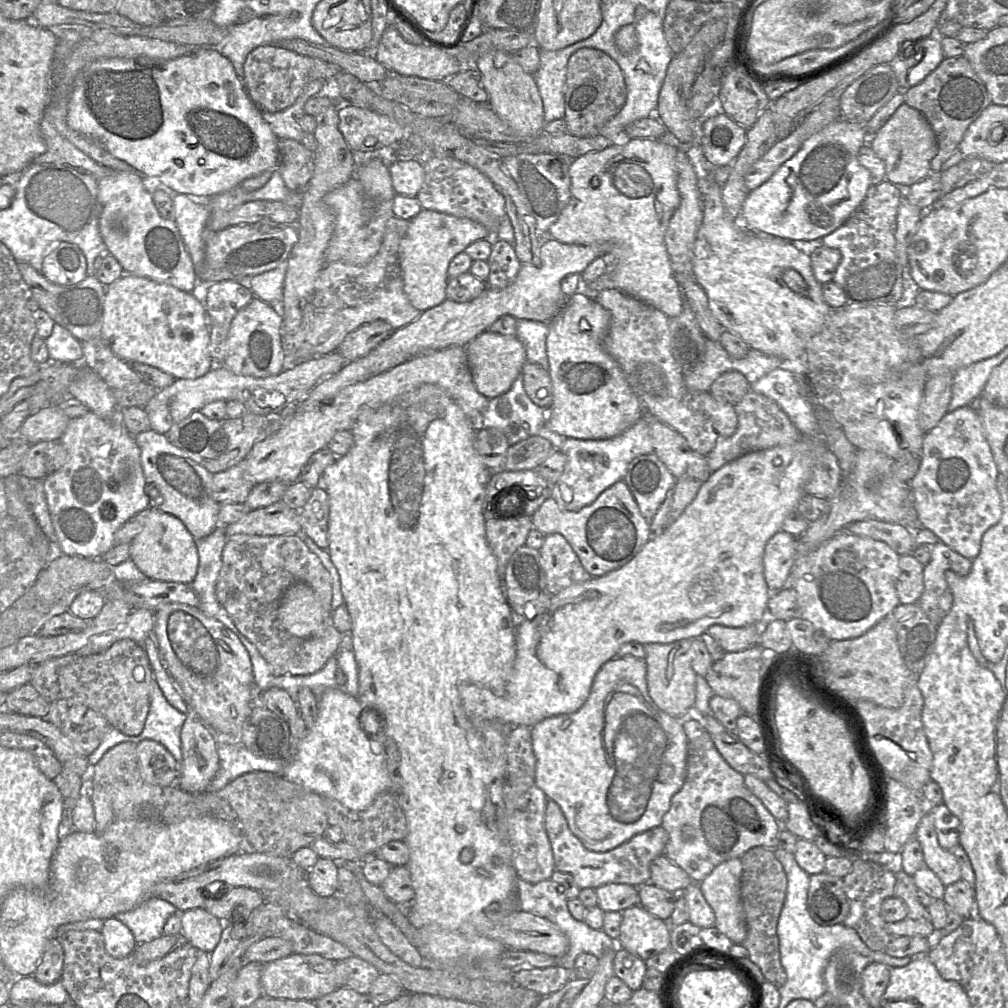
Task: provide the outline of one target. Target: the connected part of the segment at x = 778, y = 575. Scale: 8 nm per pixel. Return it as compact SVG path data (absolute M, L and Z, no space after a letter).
M785 531L777 532L766 544L764 551L764 576L771 592L785 587L797 556L797 538Z

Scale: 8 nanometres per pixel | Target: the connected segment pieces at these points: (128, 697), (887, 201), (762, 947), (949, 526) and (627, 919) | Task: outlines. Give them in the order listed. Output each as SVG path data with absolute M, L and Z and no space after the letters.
M124 639L103 653L77 659L58 674L61 699L77 701L104 716L109 724L128 736L142 732L150 706L153 671L141 645Z
M888 180L876 185L870 185L859 208L839 228L824 236L820 241L822 245L837 249L841 253L841 260L836 268L832 282L844 291L848 307L897 305L900 302L903 295L903 267L897 256L895 238L900 200L900 188Z
M754 847L740 859L742 862L741 899L747 923L747 936L742 945L749 951L749 959L760 968L765 980L779 989L787 980L781 963L777 935L778 921L786 898L787 876L773 849Z
M972 405L948 411L941 421L925 434L921 464L911 481L912 499L920 527L931 530L960 555L975 559L981 549L984 533L997 524L1002 516L1001 498L997 490L998 470L986 439L982 421Z
M640 905L622 911L617 947L642 960L670 949L671 928L667 921L651 915Z

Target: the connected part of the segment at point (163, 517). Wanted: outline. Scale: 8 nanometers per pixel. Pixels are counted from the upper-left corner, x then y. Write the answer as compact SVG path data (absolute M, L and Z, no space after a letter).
M147 508L141 532L130 542L130 559L149 579L190 585L198 569L198 552L195 539L183 522L156 508Z

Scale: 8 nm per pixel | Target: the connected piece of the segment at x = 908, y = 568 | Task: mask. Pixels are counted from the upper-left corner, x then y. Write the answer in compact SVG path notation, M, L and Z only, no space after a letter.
M912 554L900 556L897 594L900 604L915 604L924 591L924 565Z

